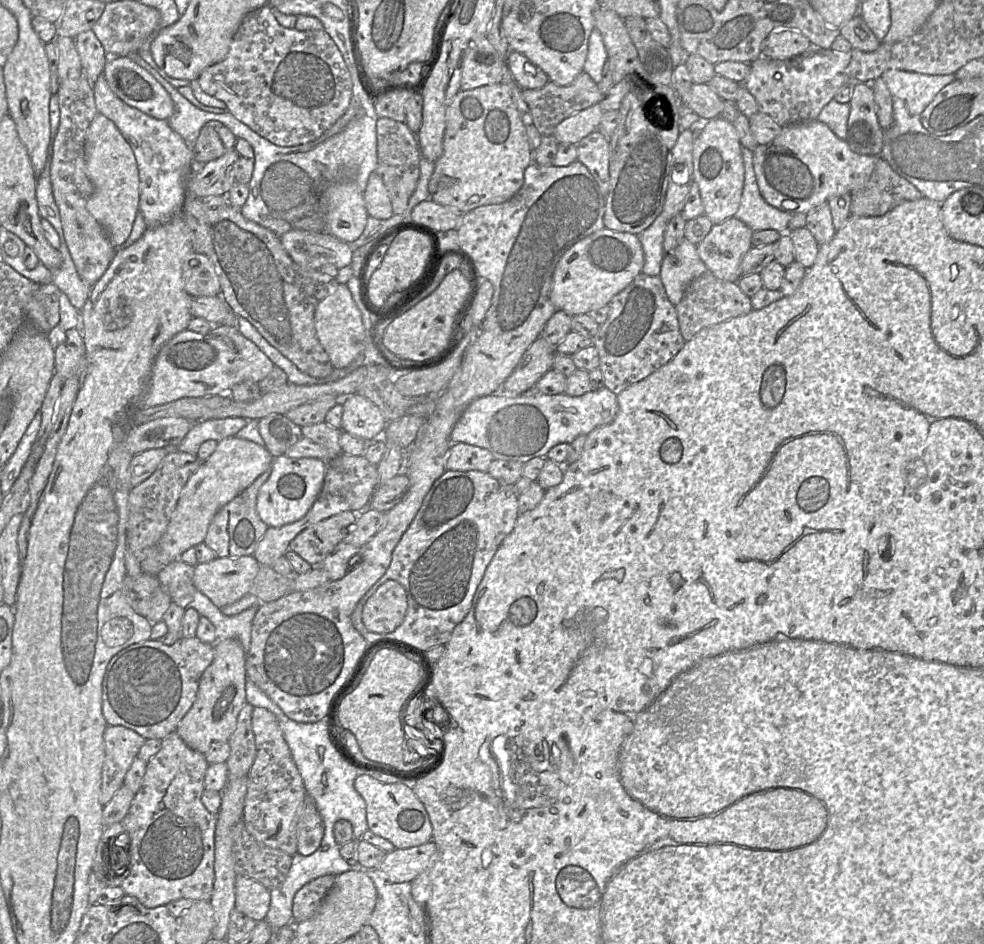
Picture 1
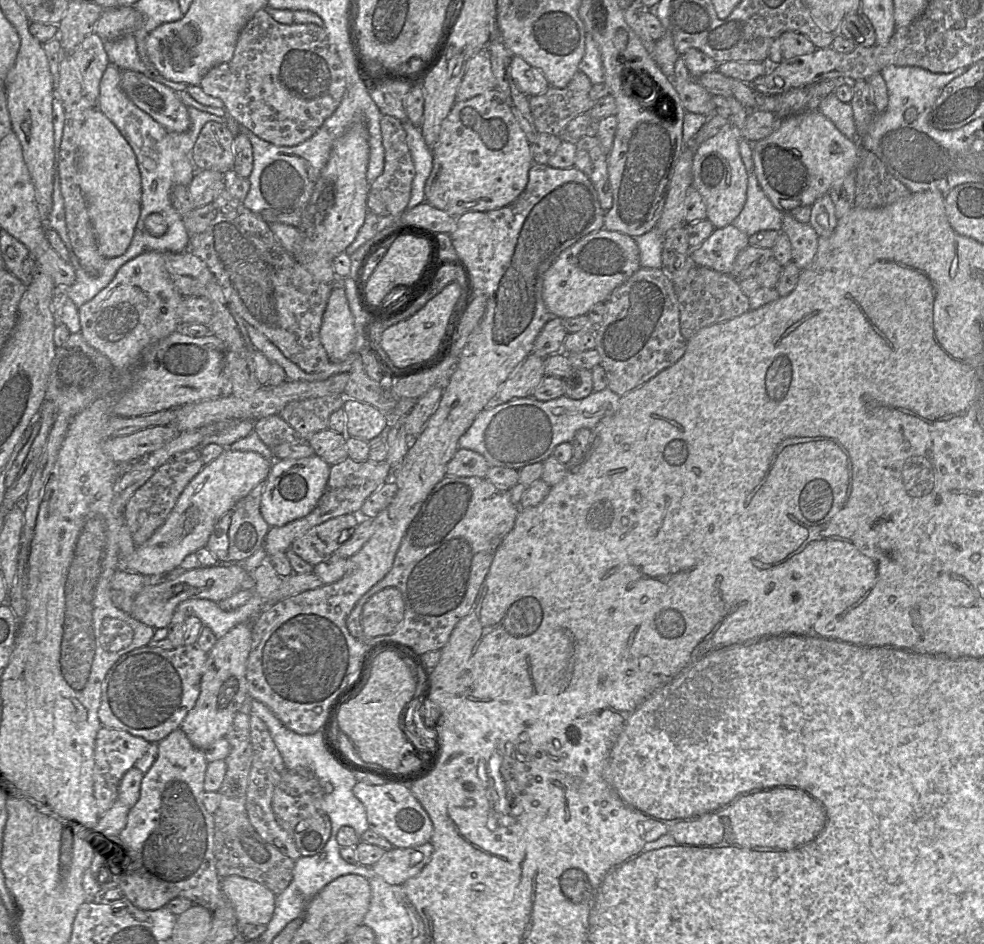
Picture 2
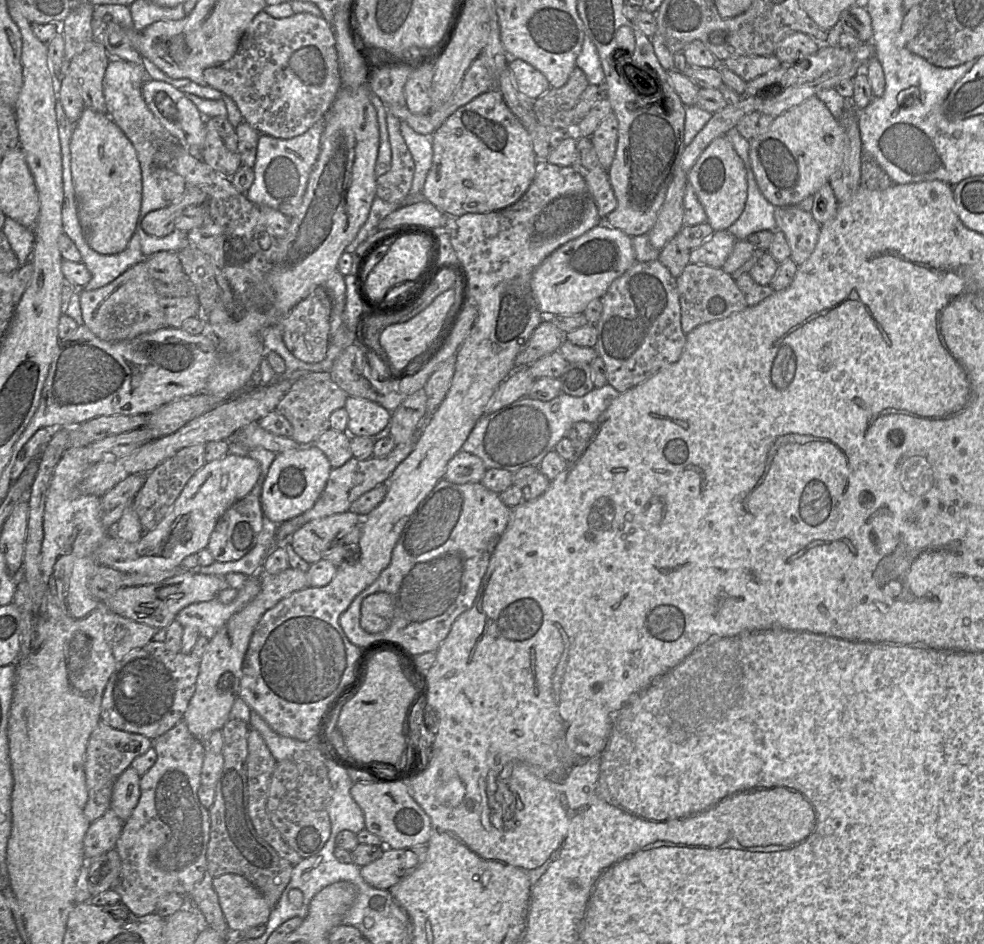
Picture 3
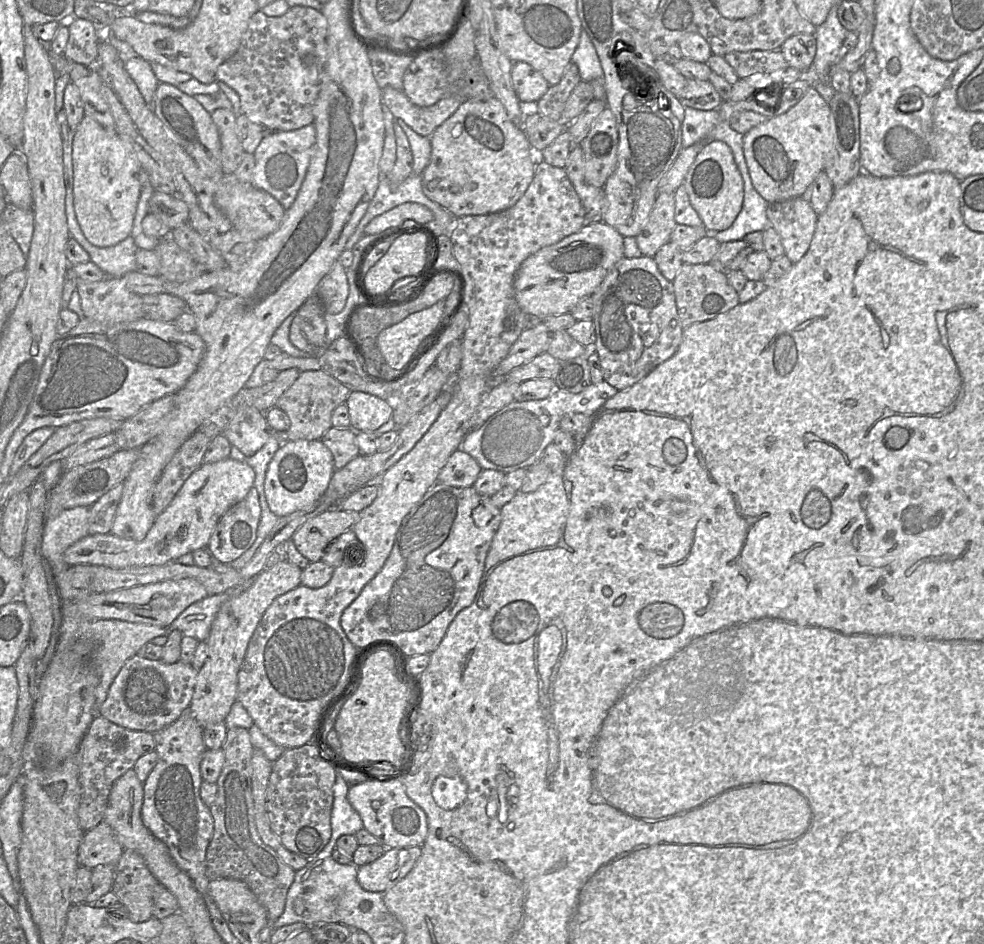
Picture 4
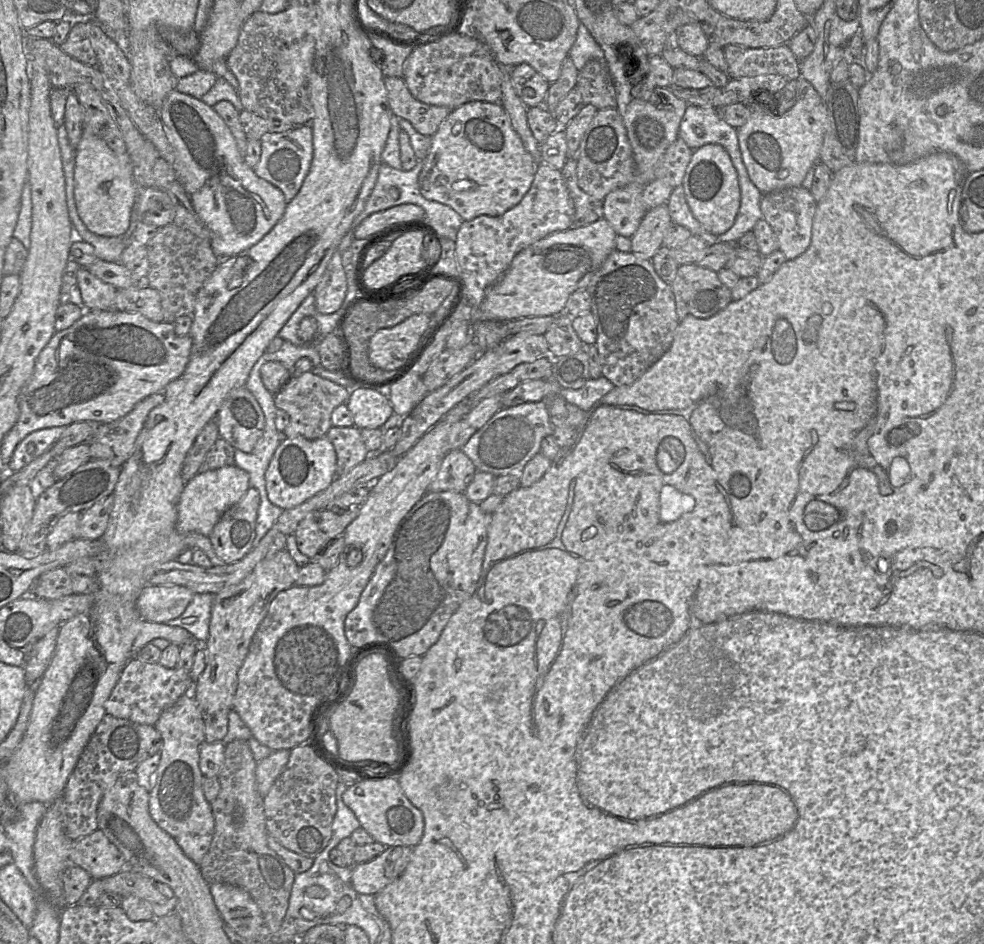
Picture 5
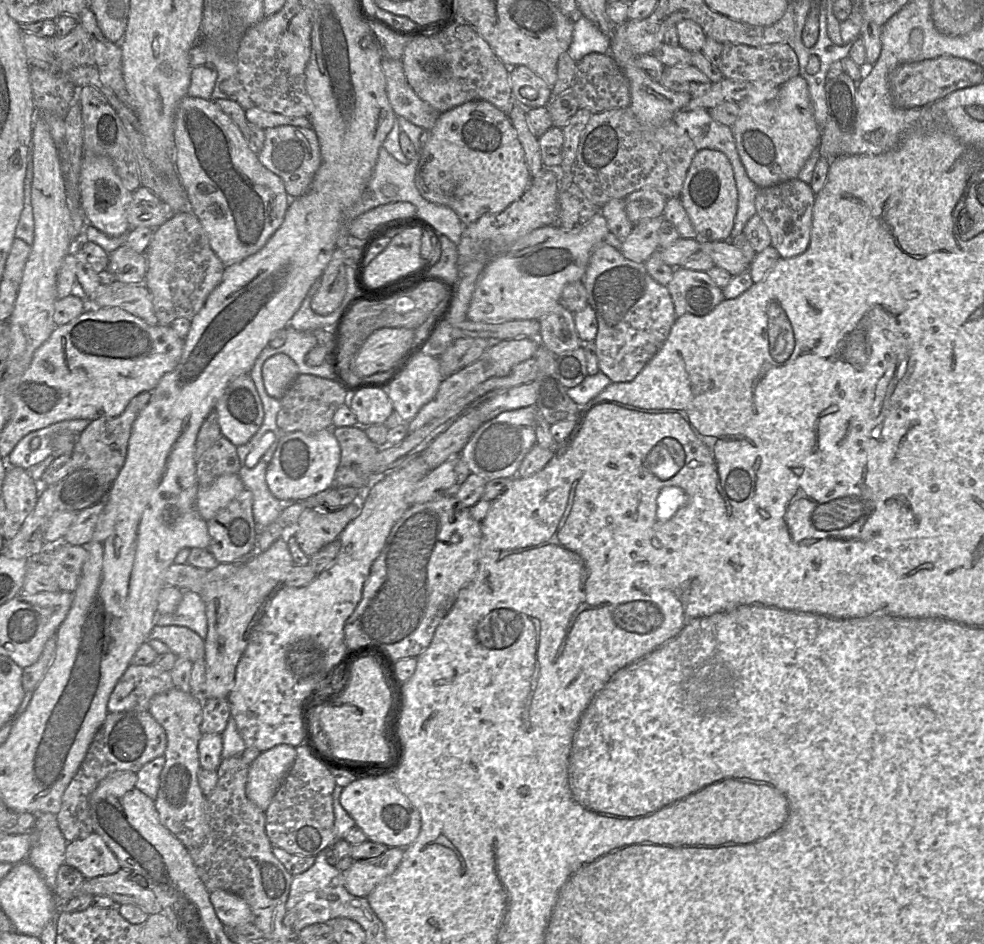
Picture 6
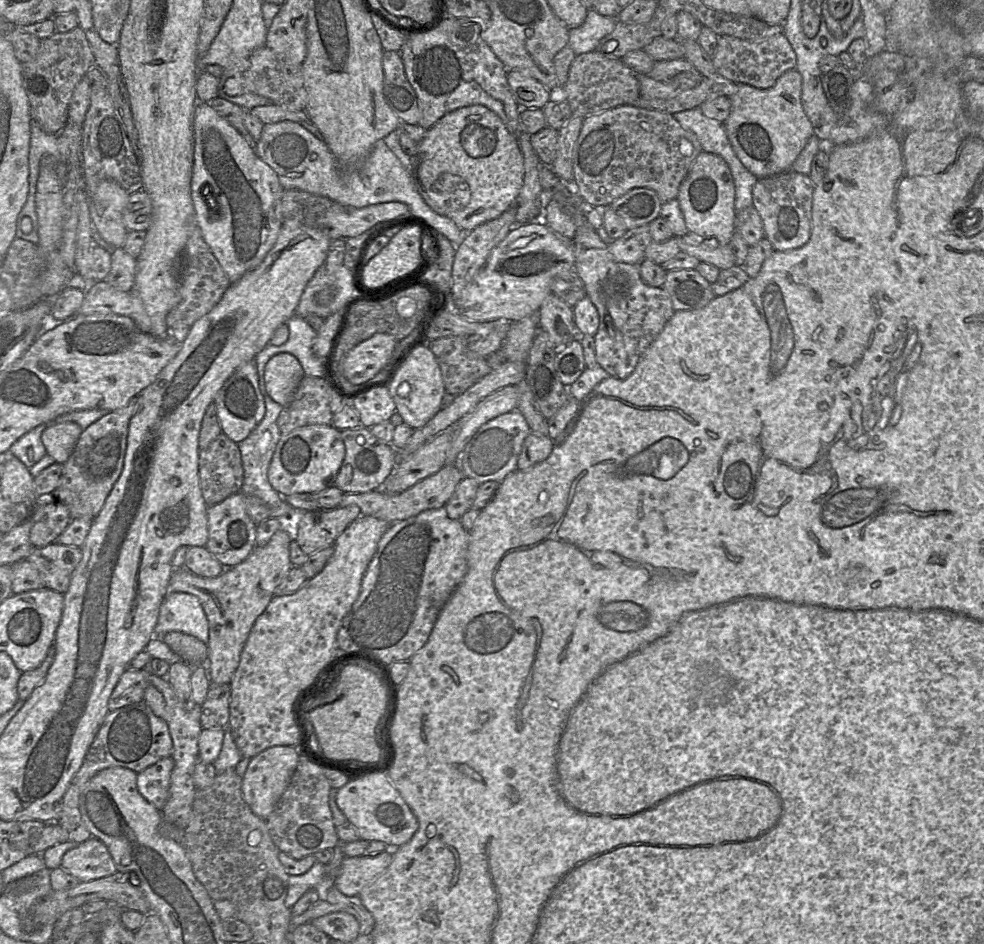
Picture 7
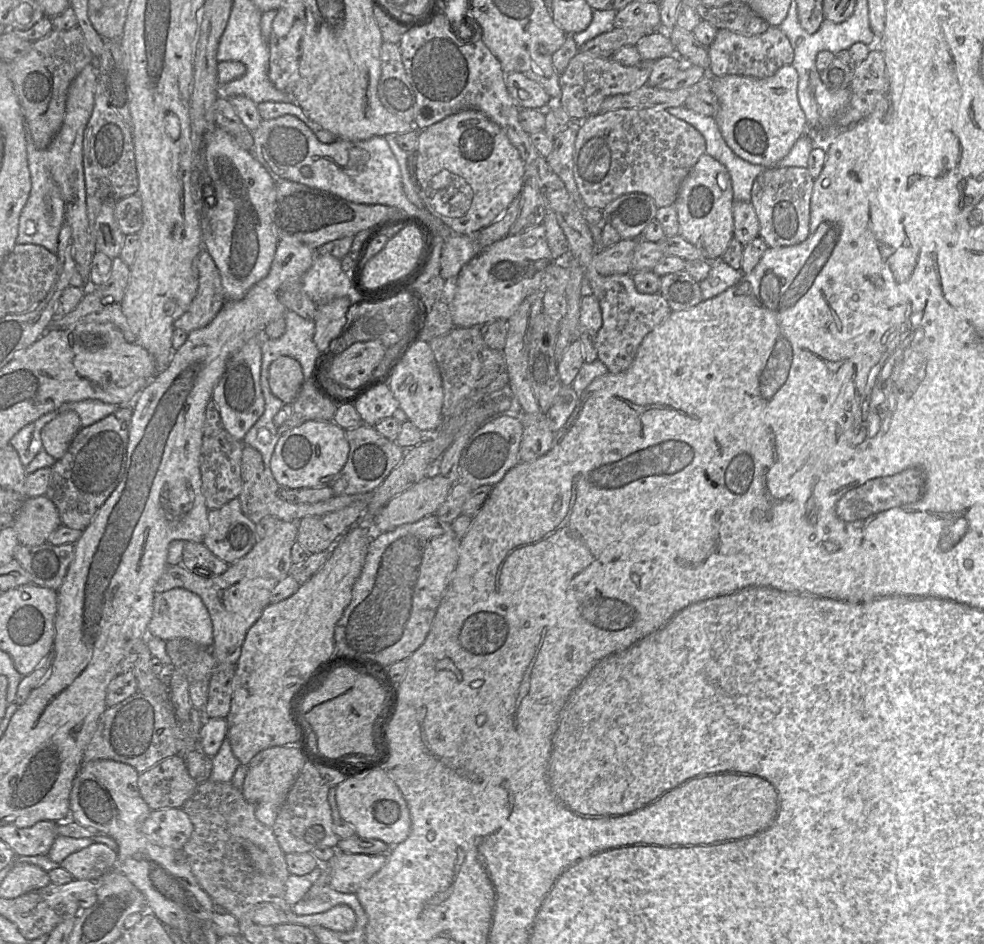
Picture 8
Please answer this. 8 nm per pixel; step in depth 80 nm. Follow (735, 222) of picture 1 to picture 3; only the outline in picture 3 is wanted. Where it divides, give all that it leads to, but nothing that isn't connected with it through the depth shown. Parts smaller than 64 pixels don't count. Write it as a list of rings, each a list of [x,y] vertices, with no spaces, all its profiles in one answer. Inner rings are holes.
[[[728,230],[717,231],[690,252],[690,263],[722,268],[738,241]]]

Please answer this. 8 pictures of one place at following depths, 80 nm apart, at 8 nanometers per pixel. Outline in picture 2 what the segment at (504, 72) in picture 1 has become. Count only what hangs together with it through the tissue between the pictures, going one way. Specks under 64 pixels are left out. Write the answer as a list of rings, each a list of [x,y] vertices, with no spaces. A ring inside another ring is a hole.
[[[487,48],[476,53],[467,63],[467,68],[456,94],[456,102],[461,102],[497,88],[492,72],[490,54]]]

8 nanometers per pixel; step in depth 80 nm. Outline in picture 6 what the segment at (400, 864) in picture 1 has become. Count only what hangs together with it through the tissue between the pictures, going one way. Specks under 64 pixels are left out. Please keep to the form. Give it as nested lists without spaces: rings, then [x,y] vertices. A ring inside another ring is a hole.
[[[387,847],[377,857],[353,860],[344,871],[346,890],[354,896],[367,897],[379,882],[395,871],[402,859],[403,850],[401,847]]]

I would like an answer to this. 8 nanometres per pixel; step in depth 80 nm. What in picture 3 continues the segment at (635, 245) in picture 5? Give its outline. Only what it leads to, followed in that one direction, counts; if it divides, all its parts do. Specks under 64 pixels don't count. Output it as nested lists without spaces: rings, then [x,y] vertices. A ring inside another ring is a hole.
[[[677,167],[656,223],[648,232],[649,242],[657,250],[661,250],[684,226],[684,194],[687,184],[688,173]]]

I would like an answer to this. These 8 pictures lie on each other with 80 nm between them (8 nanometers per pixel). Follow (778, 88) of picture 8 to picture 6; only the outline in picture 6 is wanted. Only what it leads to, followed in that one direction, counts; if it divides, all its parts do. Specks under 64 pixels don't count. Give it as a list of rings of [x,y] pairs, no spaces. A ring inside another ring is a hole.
[[[800,75],[779,87],[776,97],[764,103],[736,102],[740,112],[731,127],[746,174],[759,188],[770,187],[798,174],[812,152],[819,147],[822,131],[814,117],[808,83]]]

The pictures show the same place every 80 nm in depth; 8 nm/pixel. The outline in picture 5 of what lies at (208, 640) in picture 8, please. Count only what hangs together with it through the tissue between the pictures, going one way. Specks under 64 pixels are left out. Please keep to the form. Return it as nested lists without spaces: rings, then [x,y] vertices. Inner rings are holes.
[[[195,593],[186,610],[176,619],[166,622],[187,630],[198,644],[206,642],[209,636],[211,609],[215,594]]]

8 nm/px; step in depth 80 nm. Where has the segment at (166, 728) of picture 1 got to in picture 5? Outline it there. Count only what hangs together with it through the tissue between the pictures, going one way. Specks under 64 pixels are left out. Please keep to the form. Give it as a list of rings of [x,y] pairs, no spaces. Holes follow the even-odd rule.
[[[132,657],[124,667],[115,687],[105,702],[106,714],[138,724],[154,726],[161,713],[186,693],[191,693],[194,680],[190,672],[166,668],[159,663],[146,663]]]

